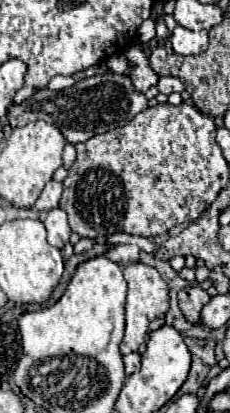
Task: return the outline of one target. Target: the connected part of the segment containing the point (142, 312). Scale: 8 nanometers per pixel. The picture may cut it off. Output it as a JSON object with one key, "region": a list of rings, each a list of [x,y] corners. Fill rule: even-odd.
{"region":[[[131,263],[125,267],[125,281],[129,283],[129,291],[127,291],[127,327],[125,327],[125,337],[121,343],[123,355],[137,351],[139,345],[145,343],[149,323],[157,317],[163,317],[169,309],[169,289],[163,277],[157,273],[157,269],[143,263]]]}

